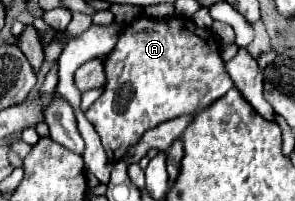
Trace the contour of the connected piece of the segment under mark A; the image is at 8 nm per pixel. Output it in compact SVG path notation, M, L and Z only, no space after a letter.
M177 16L163 22L151 18L135 20L103 64L107 84L99 100L85 112L85 118L97 130L111 164L121 160L149 128L181 114L199 112L233 88L215 36Z

